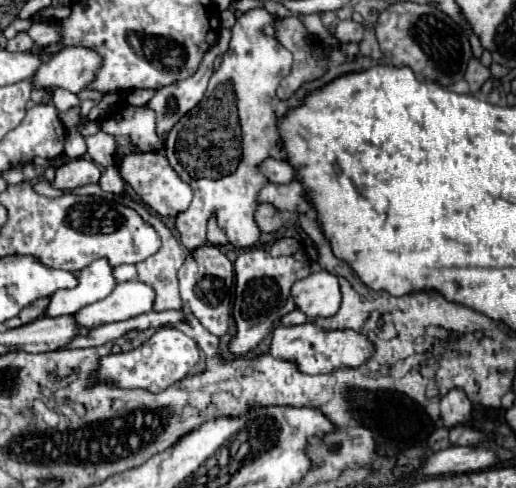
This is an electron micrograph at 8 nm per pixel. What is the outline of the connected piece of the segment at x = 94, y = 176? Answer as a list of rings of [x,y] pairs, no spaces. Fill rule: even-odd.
[[[84,157],[70,159],[56,169],[56,179],[52,181],[52,187],[70,191],[70,189],[88,185],[88,183],[98,183],[100,173],[102,171],[98,163],[94,163],[92,159],[84,159]]]

